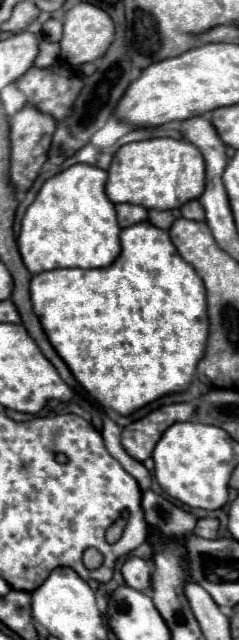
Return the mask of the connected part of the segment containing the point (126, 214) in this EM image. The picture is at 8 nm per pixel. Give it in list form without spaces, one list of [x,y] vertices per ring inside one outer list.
[[[121,203],[115,205],[117,207],[117,219],[121,227],[129,227],[141,221],[147,221],[147,209],[139,207],[139,205],[131,205],[131,203]]]

